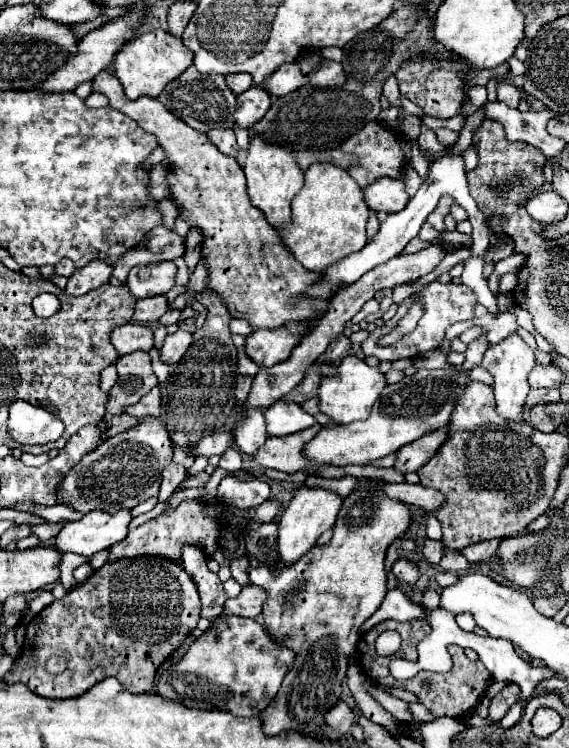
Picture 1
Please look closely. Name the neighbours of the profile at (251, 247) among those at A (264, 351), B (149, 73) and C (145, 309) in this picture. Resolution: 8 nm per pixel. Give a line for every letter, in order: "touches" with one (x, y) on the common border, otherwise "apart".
A: touches (283, 325)
B: touches (124, 90)
C: apart

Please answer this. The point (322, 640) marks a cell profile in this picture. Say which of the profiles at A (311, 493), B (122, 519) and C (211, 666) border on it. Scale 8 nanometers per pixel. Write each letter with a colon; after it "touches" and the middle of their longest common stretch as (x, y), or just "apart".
A: touches (294, 562)
B: apart
C: touches (289, 669)

